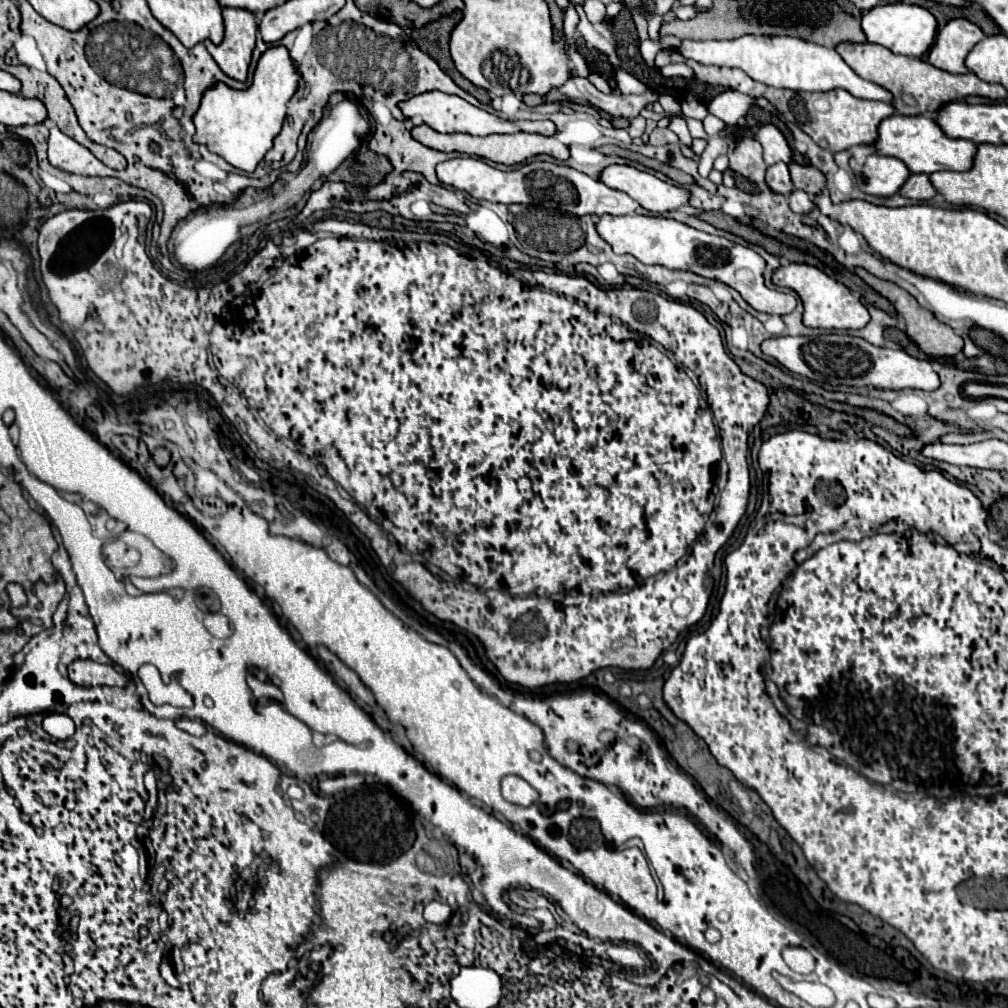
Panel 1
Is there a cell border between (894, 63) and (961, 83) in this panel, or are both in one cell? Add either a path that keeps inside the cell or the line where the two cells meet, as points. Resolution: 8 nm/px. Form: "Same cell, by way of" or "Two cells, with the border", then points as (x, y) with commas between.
Same cell, by way of (928, 84)

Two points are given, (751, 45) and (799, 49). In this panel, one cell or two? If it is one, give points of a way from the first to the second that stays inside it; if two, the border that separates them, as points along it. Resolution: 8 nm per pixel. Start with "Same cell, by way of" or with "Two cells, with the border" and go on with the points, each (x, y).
Same cell, by way of (775, 52)

